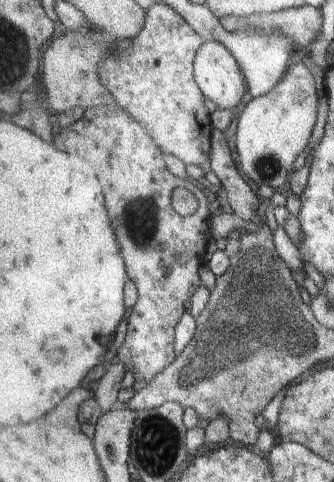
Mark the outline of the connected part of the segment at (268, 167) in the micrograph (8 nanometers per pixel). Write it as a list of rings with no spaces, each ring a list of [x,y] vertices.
[[[306,64],[292,65],[282,81],[267,95],[254,98],[238,112],[236,125],[239,161],[248,177],[259,186],[284,186],[292,177],[297,158],[311,146],[318,124],[318,90],[316,78]]]

